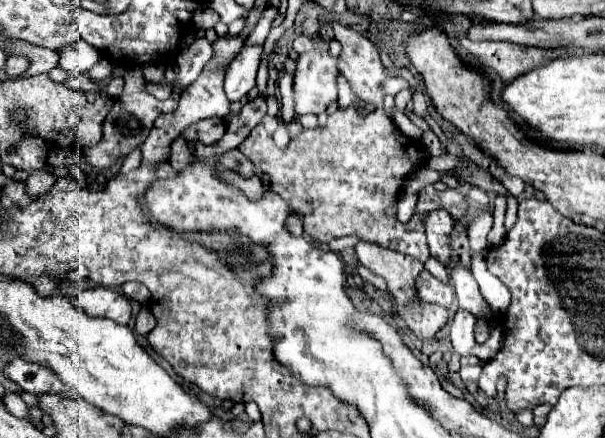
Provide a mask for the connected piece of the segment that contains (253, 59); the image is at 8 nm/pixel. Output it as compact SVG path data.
M247 45L227 67L225 93L231 103L241 101L255 87L255 75L261 61L261 53L263 53L261 45L253 45L253 47Z

